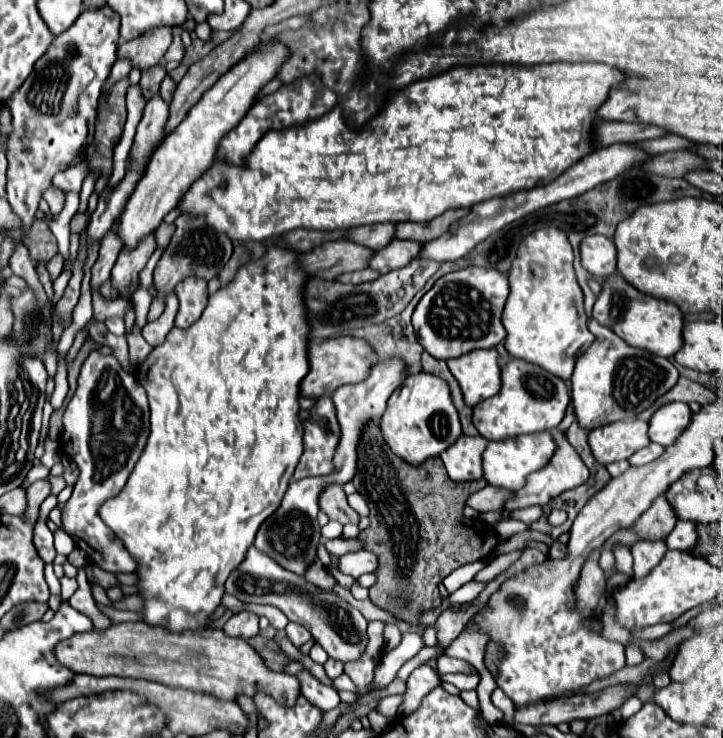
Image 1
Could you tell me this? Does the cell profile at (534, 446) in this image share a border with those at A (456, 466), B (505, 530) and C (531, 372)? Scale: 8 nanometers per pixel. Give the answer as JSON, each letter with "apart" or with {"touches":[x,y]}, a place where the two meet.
{"A":{"touches":[481,459]},"B":"apart","C":{"touches":[520,435]}}

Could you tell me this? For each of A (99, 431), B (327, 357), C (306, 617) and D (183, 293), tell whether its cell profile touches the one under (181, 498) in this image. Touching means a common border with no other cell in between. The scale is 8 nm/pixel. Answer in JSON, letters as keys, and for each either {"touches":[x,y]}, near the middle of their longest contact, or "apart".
{"A":{"touches":[128,479]},"B":{"touches":[309,368]},"C":{"touches":[235,568]},"D":{"touches":[196,319]}}

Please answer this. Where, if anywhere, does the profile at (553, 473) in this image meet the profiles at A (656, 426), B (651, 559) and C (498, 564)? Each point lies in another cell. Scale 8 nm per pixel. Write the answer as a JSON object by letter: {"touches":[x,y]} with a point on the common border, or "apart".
{"A":"apart","B":"apart","C":"apart"}

